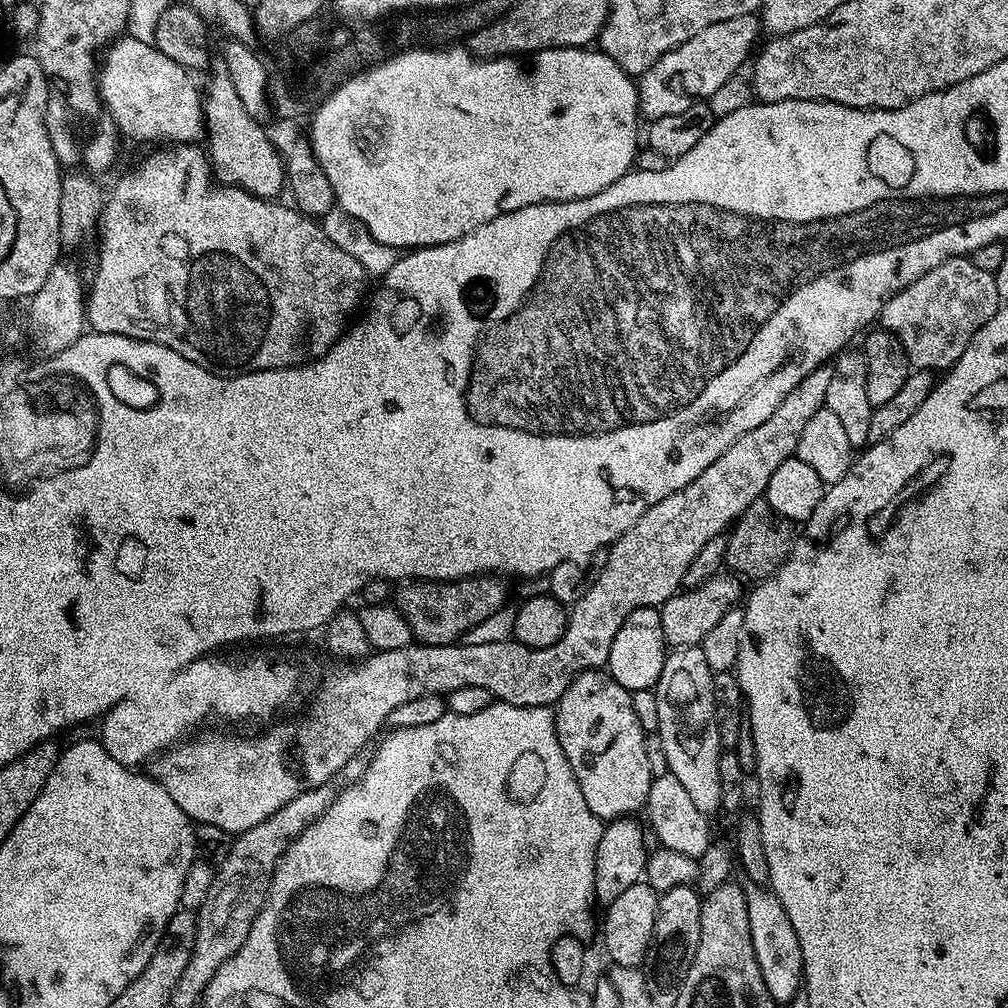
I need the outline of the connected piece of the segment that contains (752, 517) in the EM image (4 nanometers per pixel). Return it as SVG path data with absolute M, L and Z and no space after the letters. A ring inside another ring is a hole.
M767 499L755 500L727 533L728 545L724 555L724 564L745 581L759 582L767 576L774 575L782 567L788 558L788 553L794 547L792 528L794 528L793 521L777 514L770 507Z

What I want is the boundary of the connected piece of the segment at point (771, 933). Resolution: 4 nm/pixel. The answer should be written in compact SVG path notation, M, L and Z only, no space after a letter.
M751 882L743 885L744 897L746 898L746 914L750 914L750 938L754 942L754 954L758 958L758 970L762 970L762 982L766 982L766 990L770 990L770 998L776 1000L777 1005L786 1006L795 996L801 995L802 985L804 983L804 963L802 962L802 946L798 946L798 934L794 934L794 925L790 923L790 917L782 907L782 902L767 887Z

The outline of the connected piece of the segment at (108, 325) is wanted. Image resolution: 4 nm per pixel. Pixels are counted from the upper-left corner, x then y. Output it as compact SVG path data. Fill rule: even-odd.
M168 146L165 149L165 152L156 152L153 156L146 157L133 172L126 173L113 186L112 192L110 188L110 195L104 201L102 231L98 236L100 265L97 266L96 277L92 280L92 290L90 286L86 296L87 327L102 334L122 334L126 338L149 340L162 346L170 346L170 350L178 350L182 358L211 372L228 376L241 376L247 372L261 372L271 368L291 368L310 360L319 360L327 354L357 315L356 307L364 296L364 287L370 283L370 277L364 271L362 263L334 246L321 225L315 219L297 212L295 207L287 203L280 204L275 199L255 196L246 189L217 186L209 158L201 149L199 152L199 147Z

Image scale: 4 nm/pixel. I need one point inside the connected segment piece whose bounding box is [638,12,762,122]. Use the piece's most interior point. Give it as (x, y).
(690, 73)

